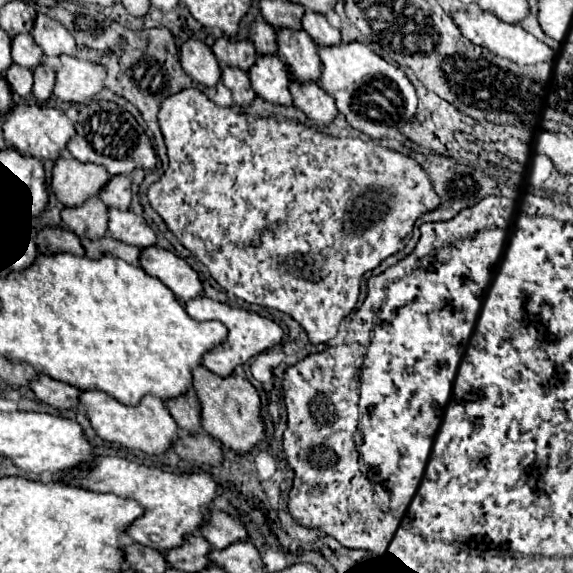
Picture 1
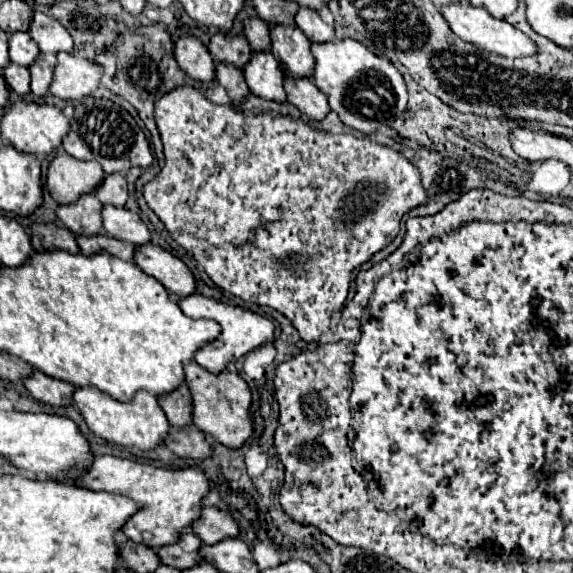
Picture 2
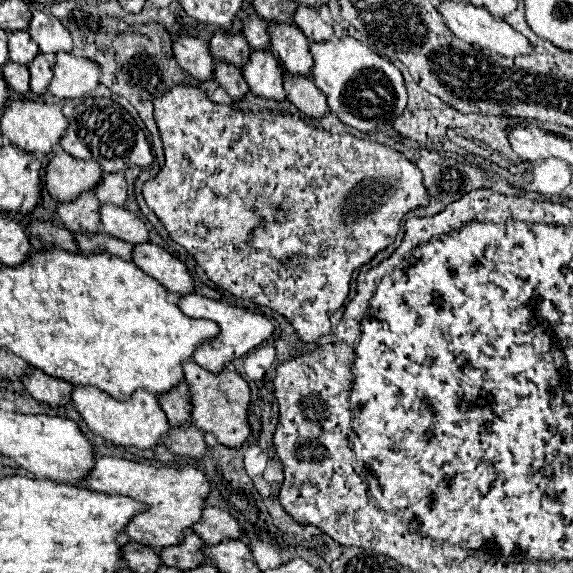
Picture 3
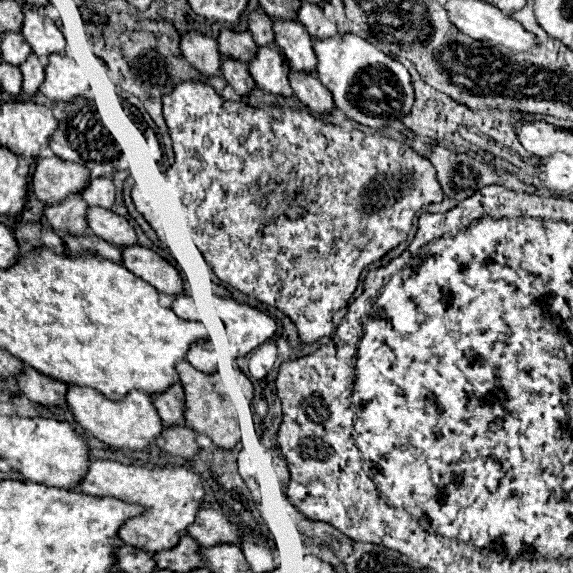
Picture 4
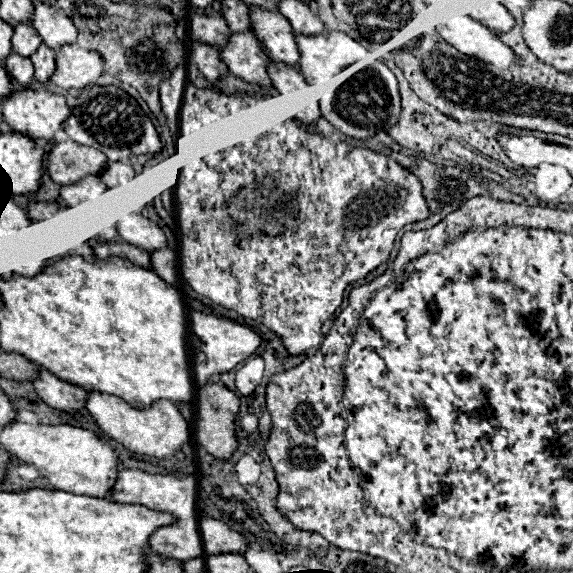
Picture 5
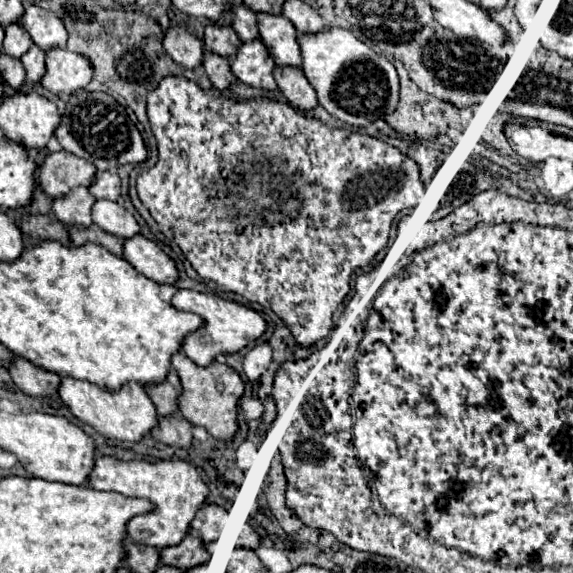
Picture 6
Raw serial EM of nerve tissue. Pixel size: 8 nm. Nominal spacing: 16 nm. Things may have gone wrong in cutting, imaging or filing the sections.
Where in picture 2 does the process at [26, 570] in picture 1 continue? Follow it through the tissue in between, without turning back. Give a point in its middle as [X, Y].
[51, 534]

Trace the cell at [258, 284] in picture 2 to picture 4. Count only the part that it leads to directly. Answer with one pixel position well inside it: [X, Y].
[238, 167]

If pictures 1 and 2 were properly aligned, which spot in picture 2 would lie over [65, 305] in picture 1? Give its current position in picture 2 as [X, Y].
[60, 303]

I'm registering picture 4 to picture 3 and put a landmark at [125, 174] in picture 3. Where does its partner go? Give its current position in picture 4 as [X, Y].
[114, 178]

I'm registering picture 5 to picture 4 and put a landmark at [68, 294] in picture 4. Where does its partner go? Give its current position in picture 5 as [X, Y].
[94, 302]

